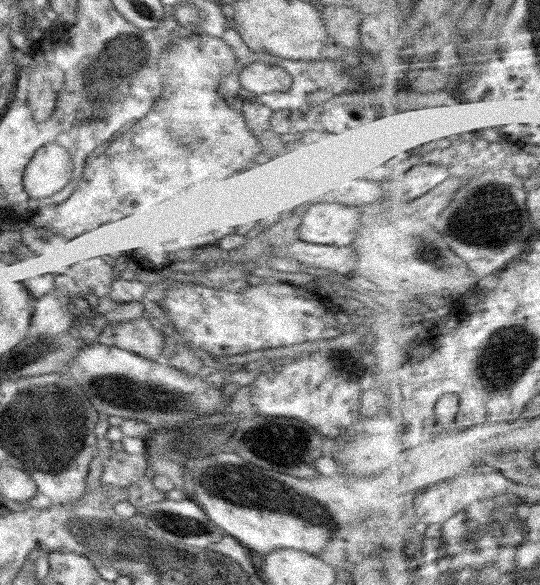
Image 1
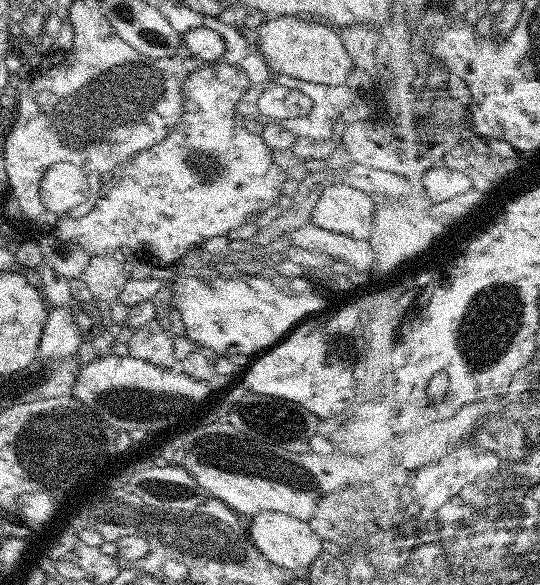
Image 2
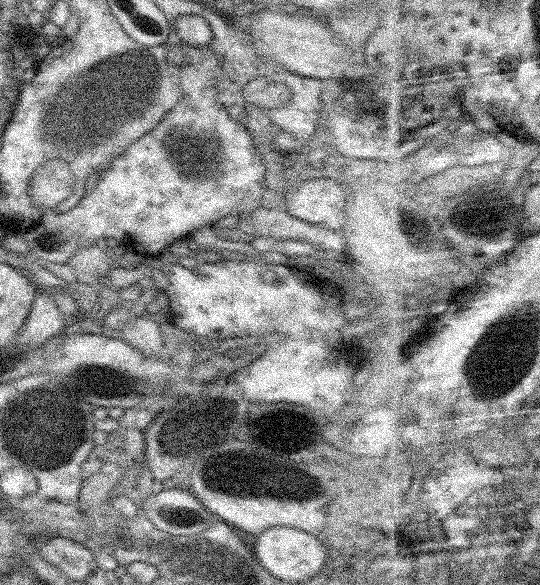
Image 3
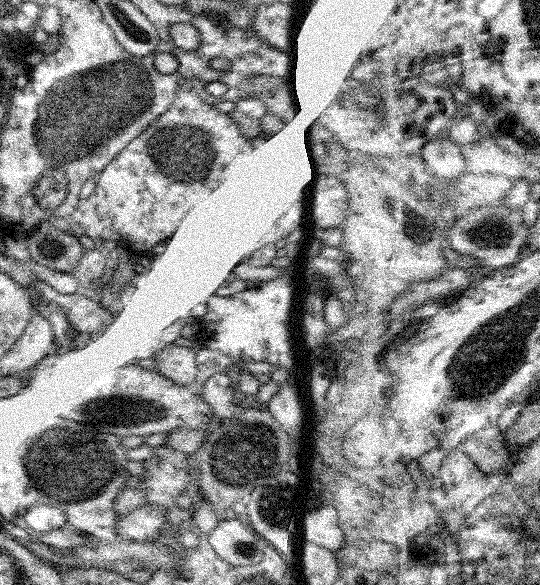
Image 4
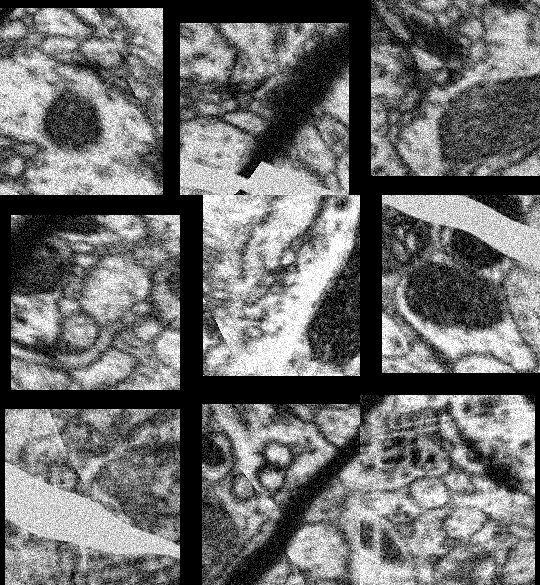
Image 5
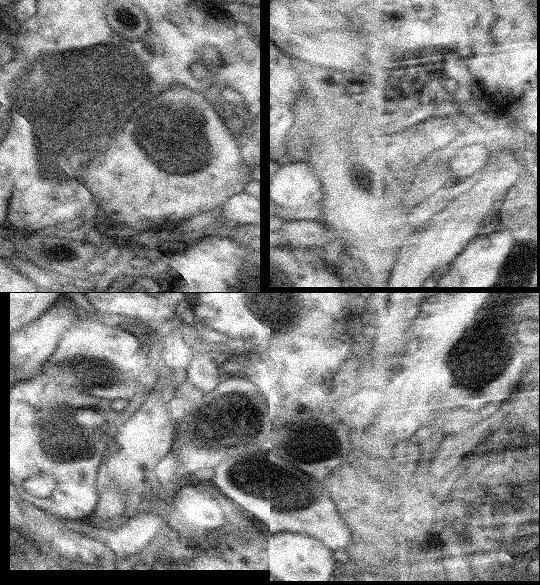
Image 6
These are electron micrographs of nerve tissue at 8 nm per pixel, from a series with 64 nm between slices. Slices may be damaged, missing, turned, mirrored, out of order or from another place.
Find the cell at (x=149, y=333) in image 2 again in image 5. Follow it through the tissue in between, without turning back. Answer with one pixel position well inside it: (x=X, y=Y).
(x=308, y=145)

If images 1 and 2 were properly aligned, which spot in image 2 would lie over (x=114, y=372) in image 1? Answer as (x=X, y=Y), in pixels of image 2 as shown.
(x=128, y=384)

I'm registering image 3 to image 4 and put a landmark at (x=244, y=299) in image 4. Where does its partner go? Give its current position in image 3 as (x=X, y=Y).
(x=208, y=272)

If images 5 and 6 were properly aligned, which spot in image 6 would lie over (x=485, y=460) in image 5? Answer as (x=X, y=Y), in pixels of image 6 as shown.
(x=487, y=98)

